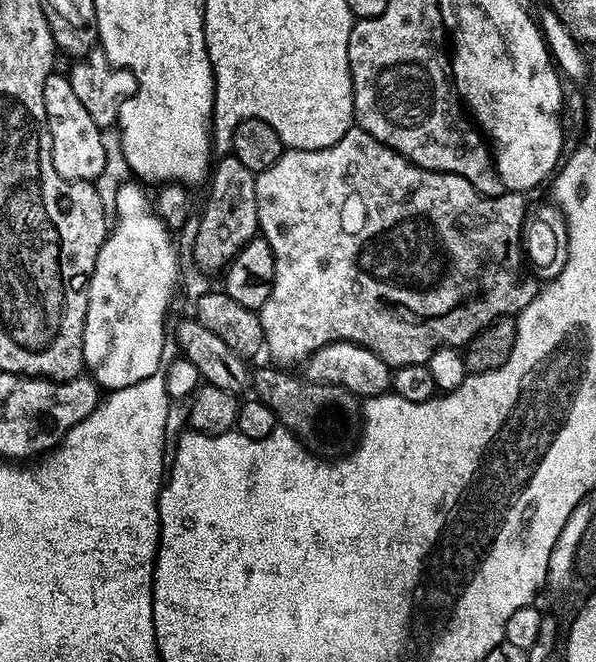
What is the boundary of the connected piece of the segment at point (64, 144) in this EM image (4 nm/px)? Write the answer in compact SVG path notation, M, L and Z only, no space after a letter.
M53 74L44 79L42 86L42 102L46 106L46 118L50 130L50 142L52 143L52 157L54 158L54 170L67 180L99 181L104 167L108 164L108 152L104 149L102 130L86 114L86 106L78 102L74 94L74 86L67 75Z

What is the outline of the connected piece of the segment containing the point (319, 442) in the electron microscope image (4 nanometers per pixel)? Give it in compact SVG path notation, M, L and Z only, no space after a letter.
M271 367L251 373L250 388L255 399L270 406L277 421L309 452L321 458L340 458L351 452L362 427L362 404L358 397L337 384L316 384L299 375L291 376L291 371L283 367Z

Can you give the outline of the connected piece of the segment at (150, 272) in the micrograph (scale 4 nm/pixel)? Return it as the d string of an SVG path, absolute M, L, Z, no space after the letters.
M124 184L116 192L116 216L120 221L105 235L88 284L84 366L104 390L134 386L134 382L161 371L164 315L176 284L178 288L176 248L168 237L169 229L149 207L149 197L144 197L141 185L136 184Z

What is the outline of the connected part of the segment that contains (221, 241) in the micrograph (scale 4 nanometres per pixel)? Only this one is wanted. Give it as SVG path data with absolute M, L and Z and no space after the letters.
M231 154L221 155L219 159L210 172L208 201L205 202L204 213L200 216L200 225L196 228L190 255L194 263L207 274L223 273L236 255L251 240L257 239L260 230L256 173L246 170L246 166L242 166L242 162L238 162L238 158Z

